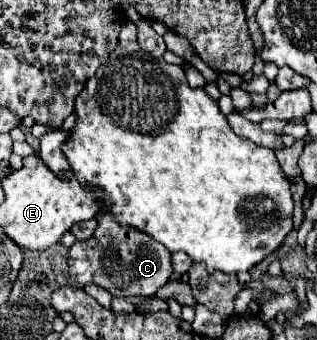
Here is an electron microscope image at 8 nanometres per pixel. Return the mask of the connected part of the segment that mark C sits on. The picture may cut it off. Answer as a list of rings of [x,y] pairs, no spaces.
[[[107,213],[97,215],[97,229],[93,237],[75,241],[69,247],[67,265],[69,277],[73,277],[77,283],[95,283],[111,291],[115,297],[155,295],[155,291],[165,285],[173,273],[171,251],[163,249],[163,245],[159,245],[159,241],[153,237],[147,237],[147,233],[119,225],[115,217],[107,217]]]

